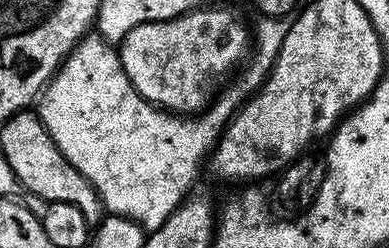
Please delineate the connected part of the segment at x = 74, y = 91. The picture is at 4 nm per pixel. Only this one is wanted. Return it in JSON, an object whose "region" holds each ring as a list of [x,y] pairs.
{"region":[[[260,17],[258,21],[253,26],[253,49],[245,65],[238,71],[239,79],[227,91],[224,89],[206,110],[194,116],[176,114],[146,102],[133,88],[129,76],[125,76],[119,65],[118,53],[112,47],[110,50],[95,32],[88,33],[71,49],[57,73],[43,87],[37,102],[37,113],[49,136],[53,136],[53,144],[57,144],[65,160],[69,160],[69,164],[73,164],[73,168],[77,168],[77,172],[89,180],[110,213],[125,216],[143,227],[144,231],[150,232],[161,228],[171,213],[183,205],[189,194],[187,189],[195,182],[195,166],[202,162],[204,165],[205,159],[215,148],[217,136],[222,134],[244,101],[266,82],[275,58],[281,52],[288,23],[281,18]]]}

